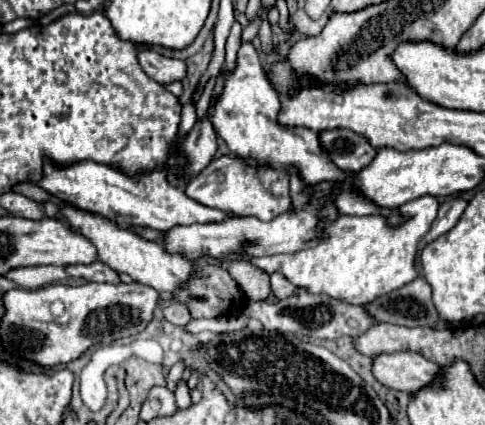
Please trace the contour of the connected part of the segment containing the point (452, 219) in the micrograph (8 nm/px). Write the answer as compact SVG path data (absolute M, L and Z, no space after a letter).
M452 197L452 199L448 199L448 201L444 201L444 203L440 205L440 209L438 209L436 221L432 223L432 229L428 231L428 235L426 235L426 237L422 239L422 243L420 243L420 251L422 251L422 247L424 247L426 243L430 243L430 241L434 241L436 237L440 237L440 235L444 235L446 231L450 231L450 229L458 223L458 219L460 219L460 215L464 213L466 205L468 205L468 201L462 199L462 197Z

